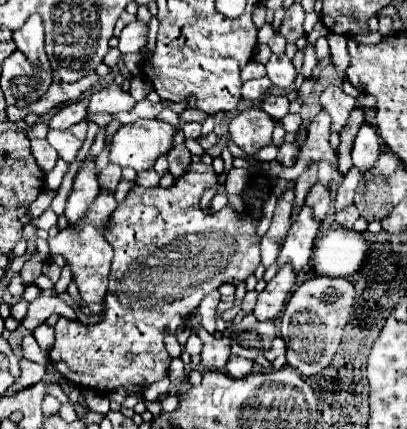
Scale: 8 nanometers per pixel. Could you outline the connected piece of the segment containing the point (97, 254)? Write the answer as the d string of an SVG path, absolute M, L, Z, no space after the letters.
M101 190L97 200L89 206L85 218L81 218L77 230L65 228L55 238L49 238L49 254L61 254L73 268L73 280L77 282L79 294L85 302L103 302L107 294L107 284L113 260L113 248L105 238L105 228L109 228L109 220L113 214L113 206L117 206L113 192Z

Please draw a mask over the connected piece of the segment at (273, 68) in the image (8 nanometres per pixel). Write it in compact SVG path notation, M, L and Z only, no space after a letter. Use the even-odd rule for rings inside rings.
M271 54L265 68L267 68L269 80L279 88L289 88L297 76L295 66L287 54Z

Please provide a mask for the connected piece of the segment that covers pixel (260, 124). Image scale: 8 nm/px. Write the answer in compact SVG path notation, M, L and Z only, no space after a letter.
M253 106L231 118L229 136L247 154L255 154L259 148L271 144L273 126L275 120L269 118L265 110Z

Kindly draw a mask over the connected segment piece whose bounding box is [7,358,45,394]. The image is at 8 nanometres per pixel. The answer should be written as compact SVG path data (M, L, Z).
M21 358L19 366L21 366L21 376L15 380L15 384L11 386L11 390L7 390L7 394L15 394L17 390L23 390L23 388L27 388L27 386L33 386L33 384L39 382L39 380L43 378L43 374L45 374L45 366L39 366L39 364L35 364L35 362L27 360L27 358Z

